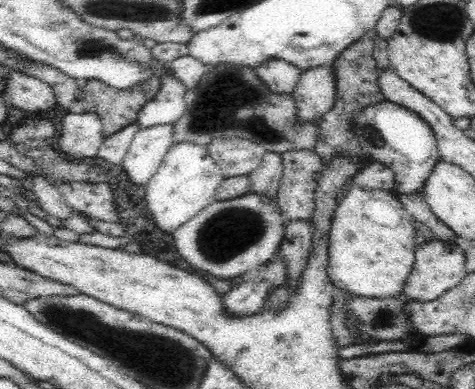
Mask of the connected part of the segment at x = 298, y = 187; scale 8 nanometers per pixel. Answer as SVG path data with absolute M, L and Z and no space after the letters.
M287 151L281 155L283 175L277 201L284 223L291 220L310 221L315 209L318 176L324 168L315 151Z

